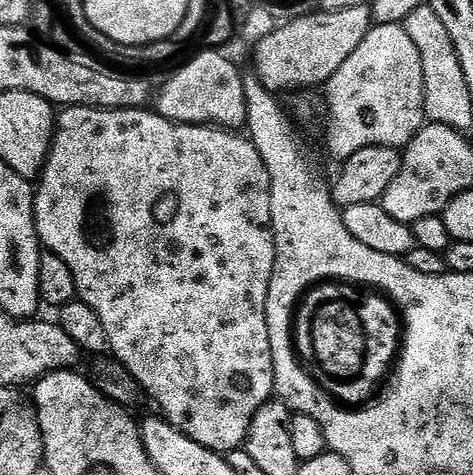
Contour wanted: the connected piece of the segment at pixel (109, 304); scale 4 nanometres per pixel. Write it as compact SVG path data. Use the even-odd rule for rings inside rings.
M67 107L63 112L66 113L63 116L61 113L57 117L54 142L50 146L50 157L46 159L46 167L43 168L42 175L37 181L34 194L34 221L36 222L36 230L38 231L41 247L49 255L60 258L60 262L64 262L64 266L68 266L68 270L74 279L77 299L81 300L83 304L87 304L92 310L96 310L100 322L104 322L106 343L109 351L111 353L114 351L112 353L113 359L131 372L136 383L146 396L147 394L150 395L158 403L159 409L157 408L157 411L161 413L166 421L173 428L180 430L190 438L192 442L198 442L200 446L204 446L208 450L223 454L231 454L230 452L236 451L237 448L239 451L245 445L248 426L252 422L256 410L260 410L260 406L267 404L274 396L274 363L272 362L272 342L268 338L266 303L268 302L268 286L272 282L272 274L274 273L276 250L274 249L274 231L270 225L270 183L264 166L264 158L260 158L260 154L251 140L237 131L215 128L208 124L177 124L171 120L164 119L163 116L159 116L157 111L147 110L146 108L129 108L128 110L109 112L103 108Z

